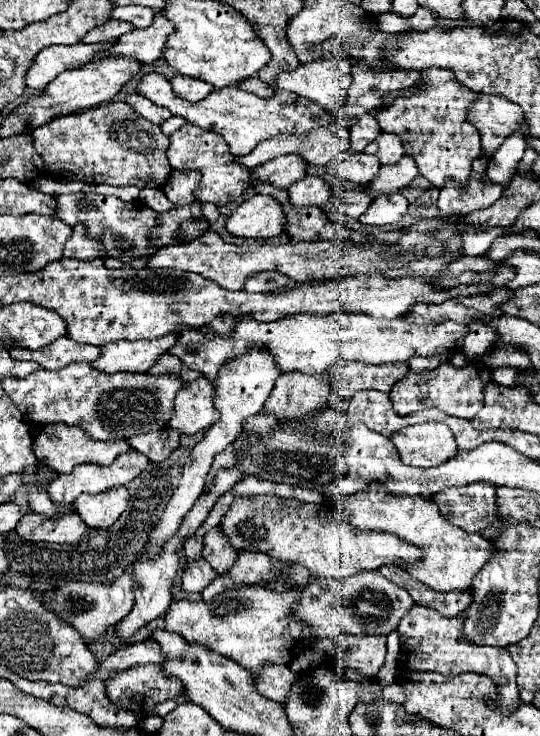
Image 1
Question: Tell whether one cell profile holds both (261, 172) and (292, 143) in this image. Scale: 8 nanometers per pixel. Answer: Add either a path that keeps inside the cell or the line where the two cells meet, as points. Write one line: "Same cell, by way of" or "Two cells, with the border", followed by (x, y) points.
Two cells, with the border (255, 167), (261, 166), (284, 154), (300, 155), (310, 166)

